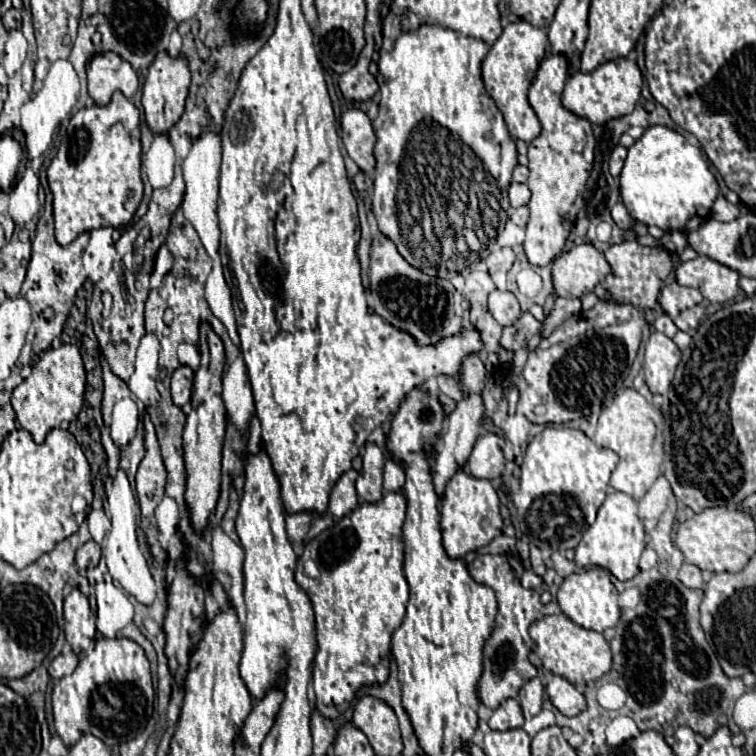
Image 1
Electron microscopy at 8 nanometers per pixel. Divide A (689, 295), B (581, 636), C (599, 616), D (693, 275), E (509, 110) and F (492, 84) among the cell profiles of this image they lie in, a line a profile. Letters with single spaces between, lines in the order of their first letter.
A
B
C
D
E F

